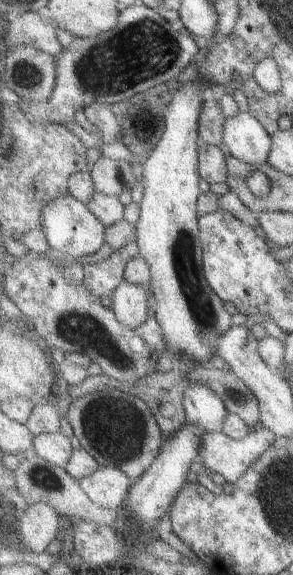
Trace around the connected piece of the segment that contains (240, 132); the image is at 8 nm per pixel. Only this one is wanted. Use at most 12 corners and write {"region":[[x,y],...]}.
{"region":[[251,112],[228,118],[221,146],[255,165],[271,158],[271,132]]}

